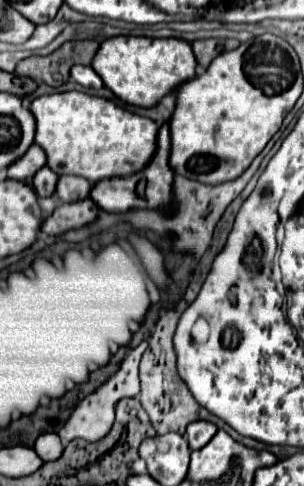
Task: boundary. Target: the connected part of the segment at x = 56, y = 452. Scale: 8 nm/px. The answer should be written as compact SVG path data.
M40 434L36 438L36 444L34 444L34 450L36 454L44 460L44 462L50 462L50 460L58 460L62 456L62 444L60 444L60 438L58 434Z

